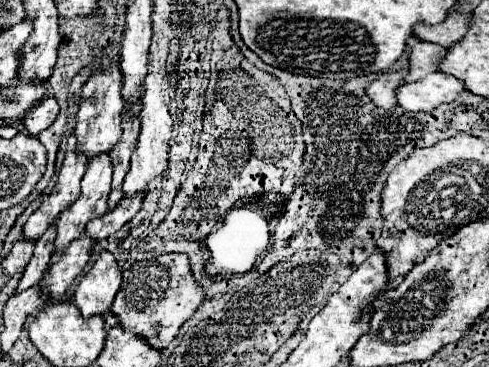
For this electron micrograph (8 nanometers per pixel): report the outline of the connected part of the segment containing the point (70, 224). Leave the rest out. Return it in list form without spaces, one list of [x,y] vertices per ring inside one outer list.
[[[109,154],[93,156],[87,162],[87,172],[81,180],[79,198],[67,206],[57,218],[57,240],[55,248],[65,248],[79,232],[85,230],[85,224],[95,216],[107,212],[107,196],[111,192],[111,172],[113,164]]]

